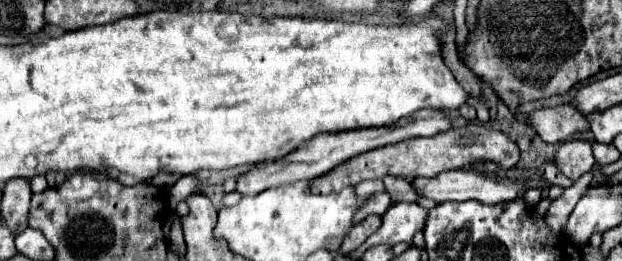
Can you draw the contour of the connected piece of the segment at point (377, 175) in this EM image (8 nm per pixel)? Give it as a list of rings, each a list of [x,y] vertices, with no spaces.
[[[467,125],[459,129],[449,129],[431,137],[417,137],[417,139],[407,139],[395,145],[379,147],[367,153],[361,153],[357,157],[347,159],[345,163],[337,165],[329,173],[309,181],[307,193],[331,193],[339,191],[347,185],[357,185],[365,179],[383,179],[387,175],[393,177],[435,177],[443,171],[451,169],[463,169],[473,163],[485,163],[485,161],[495,161],[501,165],[503,171],[515,167],[519,163],[519,147],[511,139],[507,139],[501,131],[487,129],[485,125]]]

